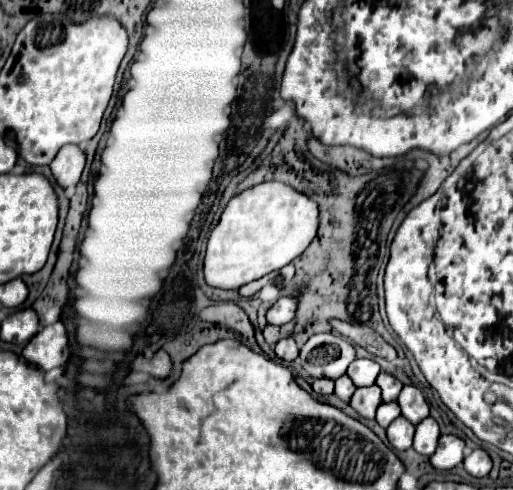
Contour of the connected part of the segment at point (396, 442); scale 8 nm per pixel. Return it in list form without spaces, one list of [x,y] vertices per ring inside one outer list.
[[[398,416],[386,430],[388,434],[388,442],[396,448],[396,450],[408,450],[412,446],[412,436],[414,436],[414,426],[404,418]]]

